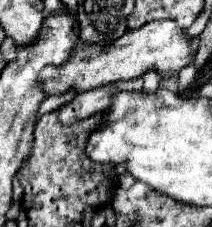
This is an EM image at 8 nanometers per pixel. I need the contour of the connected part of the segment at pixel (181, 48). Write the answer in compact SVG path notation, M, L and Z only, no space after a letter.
M172 19L146 23L140 29L128 31L126 35L122 35L122 39L118 39L108 47L84 47L78 41L78 47L74 49L72 59L64 63L64 67L60 69L44 67L44 71L40 73L44 91L48 95L60 95L70 87L76 87L78 91L88 91L100 85L122 81L122 79L140 77L150 69L158 71L162 79L168 79L168 77L174 77L180 69L184 69L192 61L190 43L192 43L192 37L188 37L186 31L180 29L180 25L176 25L176 21Z

